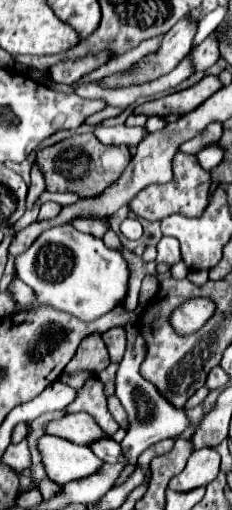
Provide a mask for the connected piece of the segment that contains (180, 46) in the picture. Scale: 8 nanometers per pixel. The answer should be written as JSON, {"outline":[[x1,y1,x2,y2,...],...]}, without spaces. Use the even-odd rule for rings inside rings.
{"outline":[[182,18,162,38,162,44,158,48,158,52,148,56,146,62,140,60,136,74,130,74,130,76,112,74,108,78,102,78,100,86,104,86,104,88,124,88,124,86,132,86,132,84,144,84,144,82,160,78,162,74,168,74,190,52,194,36,196,36,196,30,198,30,198,22,196,20]]}

